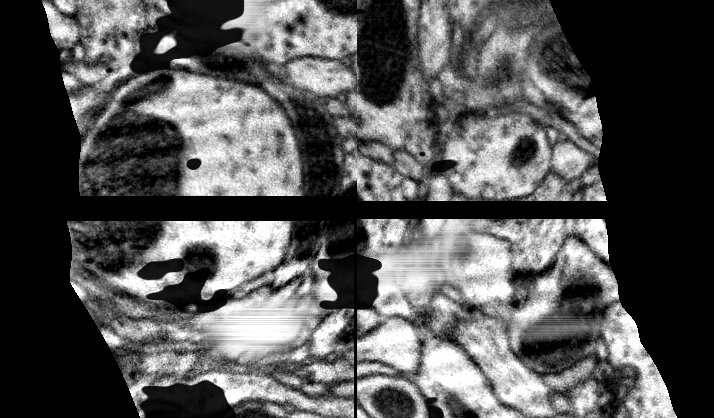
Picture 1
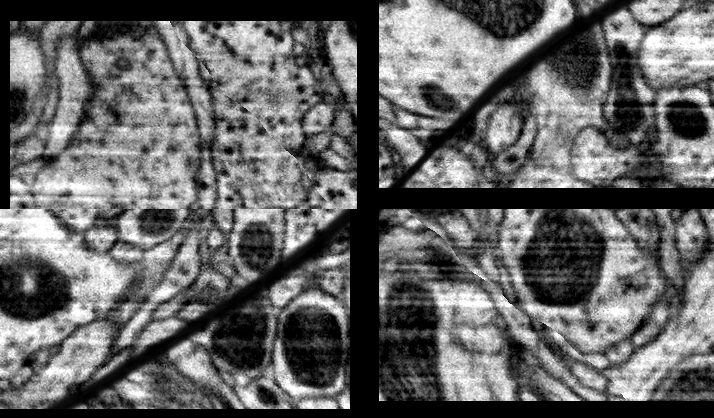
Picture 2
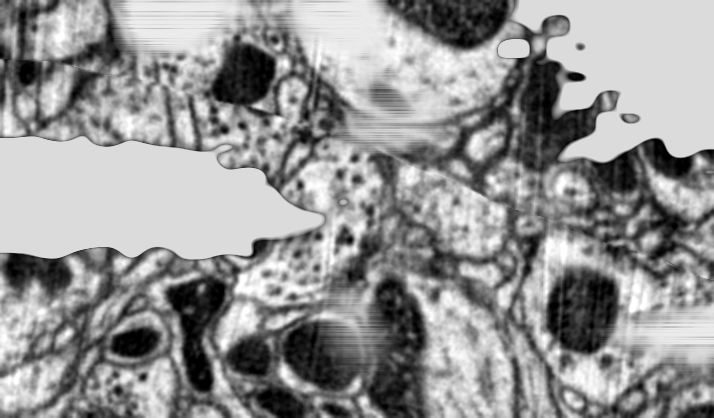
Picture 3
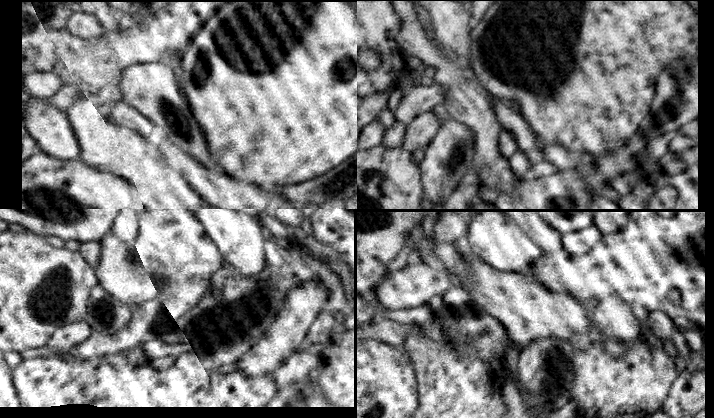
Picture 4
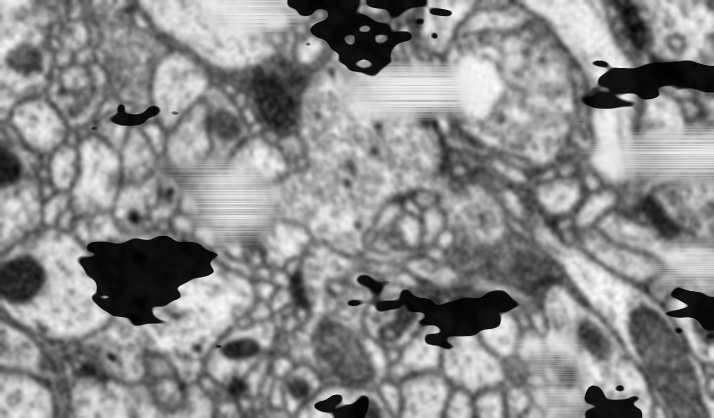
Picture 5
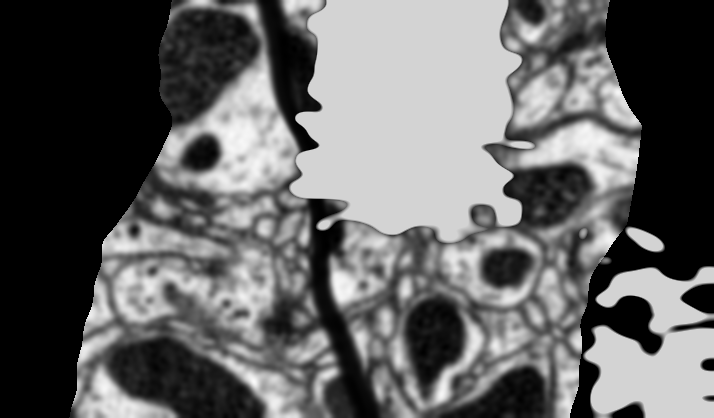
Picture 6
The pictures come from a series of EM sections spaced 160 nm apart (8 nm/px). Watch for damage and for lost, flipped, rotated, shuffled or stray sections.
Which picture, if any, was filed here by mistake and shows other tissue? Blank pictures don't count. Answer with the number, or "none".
5

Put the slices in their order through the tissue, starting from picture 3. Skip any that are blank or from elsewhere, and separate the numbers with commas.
3, 2, 6, 1, 4

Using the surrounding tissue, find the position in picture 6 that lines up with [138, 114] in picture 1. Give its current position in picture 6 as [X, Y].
[232, 14]

